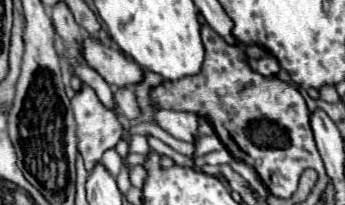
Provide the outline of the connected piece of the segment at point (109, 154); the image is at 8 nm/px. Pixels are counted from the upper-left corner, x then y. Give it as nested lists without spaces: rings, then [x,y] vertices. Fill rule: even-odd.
[[[107,150],[107,152],[103,154],[101,164],[107,168],[107,172],[109,172],[113,178],[119,176],[119,172],[121,172],[121,156],[119,156],[115,150]]]

